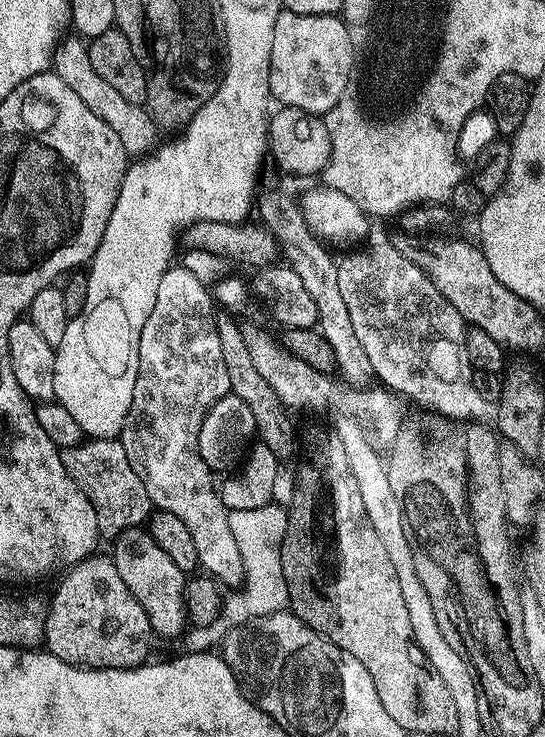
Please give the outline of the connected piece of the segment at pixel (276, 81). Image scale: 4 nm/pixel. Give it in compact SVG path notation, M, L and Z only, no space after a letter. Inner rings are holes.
M281 10L274 22L274 42L270 42L268 91L271 99L277 105L303 112L330 111L347 88L349 57L350 39L339 15L311 16Z

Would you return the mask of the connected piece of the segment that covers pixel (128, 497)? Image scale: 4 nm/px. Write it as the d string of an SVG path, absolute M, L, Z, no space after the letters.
M88 438L72 448L63 449L60 457L66 466L66 474L70 474L86 498L90 498L98 514L101 537L115 538L130 528L141 527L149 519L154 508L152 499L146 494L146 486L139 472L130 466L130 458L126 458L126 450L120 445L119 439Z

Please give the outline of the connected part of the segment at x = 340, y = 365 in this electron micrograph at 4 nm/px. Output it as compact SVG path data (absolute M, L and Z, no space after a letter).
M262 192L254 200L255 211L260 211L259 223L268 228L270 234L274 234L280 243L287 266L302 278L307 293L313 298L317 311L318 331L333 350L335 367L344 376L371 377L373 373L370 359L366 358L366 353L362 350L357 335L354 334L345 300L338 291L337 261L327 252L329 249L325 247L320 237L312 233L312 227L306 222L303 207L299 203L296 205L284 192Z

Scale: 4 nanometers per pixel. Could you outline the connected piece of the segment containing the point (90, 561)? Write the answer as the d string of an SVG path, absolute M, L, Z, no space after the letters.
M93 554L78 561L59 577L60 585L52 601L46 604L43 643L47 651L62 658L62 662L75 664L78 668L138 668L149 659L148 650L154 641L150 618L146 618L146 610L138 606L138 598L134 598L126 582L122 582L111 555L100 555Z

